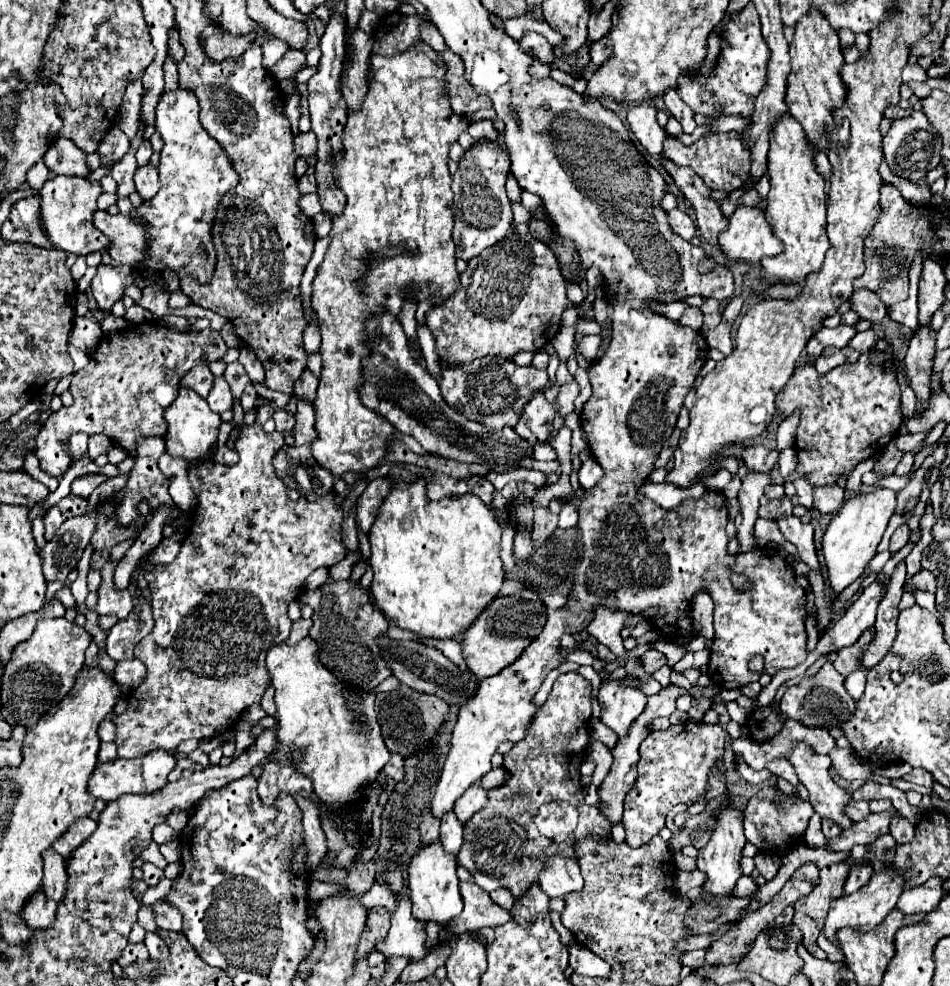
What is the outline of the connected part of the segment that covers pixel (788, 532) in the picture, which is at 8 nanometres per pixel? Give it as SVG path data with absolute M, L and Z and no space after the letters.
M792 516L792 518L780 518L778 528L784 534L784 538L798 548L800 560L806 562L814 572L822 572L816 556L816 546L814 546L814 526L802 524L800 518Z

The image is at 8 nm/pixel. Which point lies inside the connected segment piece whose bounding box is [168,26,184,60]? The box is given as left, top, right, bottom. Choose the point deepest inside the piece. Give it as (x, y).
(176, 51)

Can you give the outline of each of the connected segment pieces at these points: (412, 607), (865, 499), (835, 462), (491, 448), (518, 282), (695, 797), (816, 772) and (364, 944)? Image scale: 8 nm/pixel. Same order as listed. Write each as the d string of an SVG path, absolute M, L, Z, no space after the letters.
M394 468L388 476L394 478L394 474L398 474L402 482L392 486L370 528L370 566L374 570L370 592L374 596L376 608L384 612L384 616L398 628L408 630L424 640L454 638L472 626L472 622L498 596L502 588L504 570L498 556L500 524L476 496L450 496L446 500L432 502L426 498L428 476L412 474L402 468Z
M878 488L876 492L856 494L854 498L846 500L844 506L838 510L838 514L830 520L822 540L822 552L826 556L828 580L834 592L842 592L864 572L866 564L876 554L876 546L882 540L882 534L888 526L890 516L894 514L894 508L896 508L896 492L888 488Z
M862 354L856 364L834 368L828 376L818 374L812 364L796 366L794 376L782 390L782 396L778 396L778 410L782 416L788 416L796 408L802 410L796 434L798 468L788 482L802 472L808 474L808 480L814 486L836 484L838 478L848 476L858 462L880 454L898 434L902 424L896 372L870 364L868 354Z
M380 316L378 324L374 324L374 332L378 332L378 344L374 344L374 360L366 360L366 388L362 402L368 408L374 408L382 416L386 416L402 434L414 436L422 448L430 454L458 460L462 464L484 464L494 472L510 470L510 468L532 468L534 456L528 440L520 438L514 428L490 430L486 424L466 420L466 416L446 402L440 394L438 382L412 360L406 334L394 316Z
M510 234L498 244L486 248L486 252L468 262L468 270L460 276L460 280L462 288L450 304L442 304L442 308L430 308L426 312L426 324L432 336L438 336L436 352L448 368L464 366L484 356L502 356L512 360L518 352L536 352L554 340L562 324L562 312L572 306L566 296L566 280L554 252L532 234Z
M682 722L664 732L650 732L640 744L638 778L624 800L624 828L626 844L638 848L654 838L664 826L668 812L678 804L694 804L706 794L710 770L722 762L726 746L726 732L720 724Z
M798 744L788 758L800 778L800 782L810 792L810 802L822 818L830 818L840 828L850 828L854 822L846 816L846 804L852 800L852 794L838 786L830 776L830 756L820 756L810 750L806 744Z
M370 908L368 922L362 932L362 940L360 940L356 958L368 958L368 954L376 948L376 944L386 938L388 928L390 928L390 914L384 908Z

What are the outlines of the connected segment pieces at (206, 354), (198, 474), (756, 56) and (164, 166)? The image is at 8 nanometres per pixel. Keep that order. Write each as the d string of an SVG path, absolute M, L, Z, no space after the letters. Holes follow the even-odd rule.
M148 322L148 324L142 324L142 326L128 326L122 332L104 336L104 340L96 346L96 350L90 352L88 364L72 376L70 392L74 396L74 404L70 408L60 408L58 412L52 412L50 418L40 428L38 436L36 436L34 454L40 460L40 468L48 476L54 476L54 478L60 480L68 472L68 468L72 466L72 458L64 450L66 440L72 434L76 434L76 432L106 434L110 440L120 444L130 454L134 454L134 450L136 450L136 446L138 446L138 442L142 438L154 438L154 436L156 438L164 438L166 436L166 428L168 428L164 412L178 396L180 378L188 370L198 366L198 364L210 364L210 362L222 358L226 354L226 350L228 350L228 346L220 338L220 334L214 332L214 330L178 334L178 332L162 328L156 322Z
M252 424L252 426L246 426L240 434L240 438L236 440L236 450L240 454L240 460L238 464L234 466L224 466L224 464L216 464L212 460L206 460L206 462L198 462L198 464L192 464L190 470L188 470L188 480L192 484L192 490L196 494L196 510L194 510L194 518L192 518L192 526L190 526L190 532L186 534L184 542L182 542L182 548L176 556L176 560L172 564L166 564L166 566L154 566L152 570L144 572L144 578L148 580L148 588L152 592L152 614L154 614L154 628L152 632L140 640L140 644L136 646L134 654L138 660L142 660L146 664L146 678L144 682L130 694L128 698L128 710L120 716L114 718L114 724L116 724L116 746L118 746L118 756L120 758L140 758L140 756L146 756L154 750L166 750L166 752L176 752L176 746L182 742L182 740L188 740L188 738L196 738L196 740L202 740L202 738L208 738L208 736L218 736L226 730L230 730L238 716L250 708L252 704L258 704L260 698L264 696L266 688L270 686L270 674L266 672L266 664L264 664L264 656L270 648L270 644L276 644L276 642L284 642L290 634L290 626L292 626L292 620L288 618L288 604L292 600L296 600L302 590L304 590L304 580L320 566L334 566L336 562L344 560L346 556L346 548L344 548L344 542L342 542L342 506L336 504L336 492L330 490L326 496L322 496L320 500L290 500L288 494L286 494L286 484L276 476L274 472L274 466L272 466L272 458L276 454L278 448L282 448L284 444L284 436L280 432L272 432L272 434L266 434L262 430L262 426L258 424Z
M750 2L740 14L734 14L724 28L726 44L722 44L722 56L718 58L718 68L706 78L698 74L682 76L678 80L680 98L700 114L740 114L750 116L754 112L754 102L766 84L766 66L770 60L770 48L760 34L760 20L754 4Z
M176 88L172 92L160 94L158 106L156 106L156 132L160 132L164 140L164 148L160 154L160 190L158 194L148 202L144 202L142 208L136 208L134 212L148 222L150 230L144 230L142 226L134 224L132 220L114 220L108 212L98 210L94 216L94 226L106 236L110 236L110 256L118 264L132 266L134 270L152 268L156 272L162 272L166 266L178 272L180 268L186 268L188 272L194 272L198 282L206 284L214 270L214 250L210 244L210 224L214 224L216 206L220 198L238 184L238 172L234 170L230 158L226 156L226 150L208 136L208 132L202 128L202 122L198 118L200 106L198 98L188 88ZM150 238L150 252L148 260L142 256L142 250ZM202 250L208 250L210 254L204 256Z

